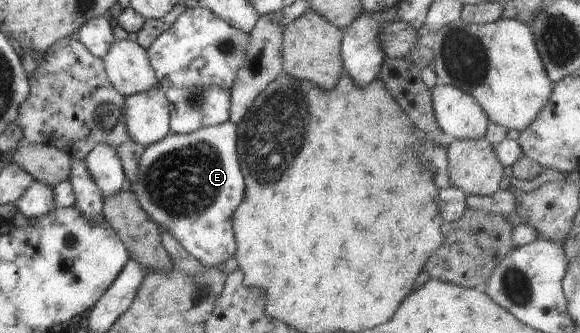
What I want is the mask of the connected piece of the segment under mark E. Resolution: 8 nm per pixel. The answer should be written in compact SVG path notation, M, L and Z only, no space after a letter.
M230 121L202 127L188 134L167 134L162 140L145 147L138 163L138 178L131 181L130 190L137 196L137 202L145 210L145 214L162 231L169 232L205 268L227 262L234 258L237 250L232 221L235 208L245 196L243 174L237 162L237 138L236 125Z

